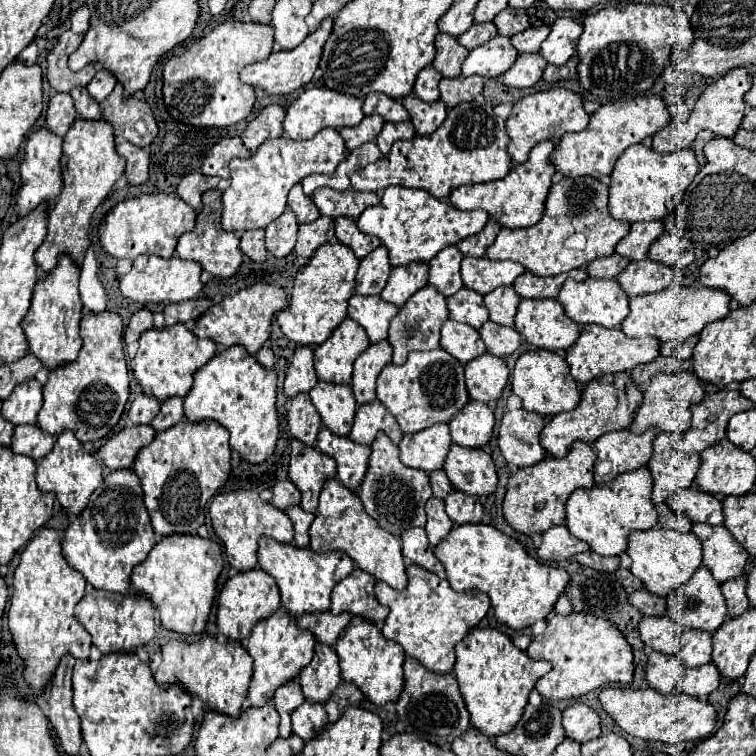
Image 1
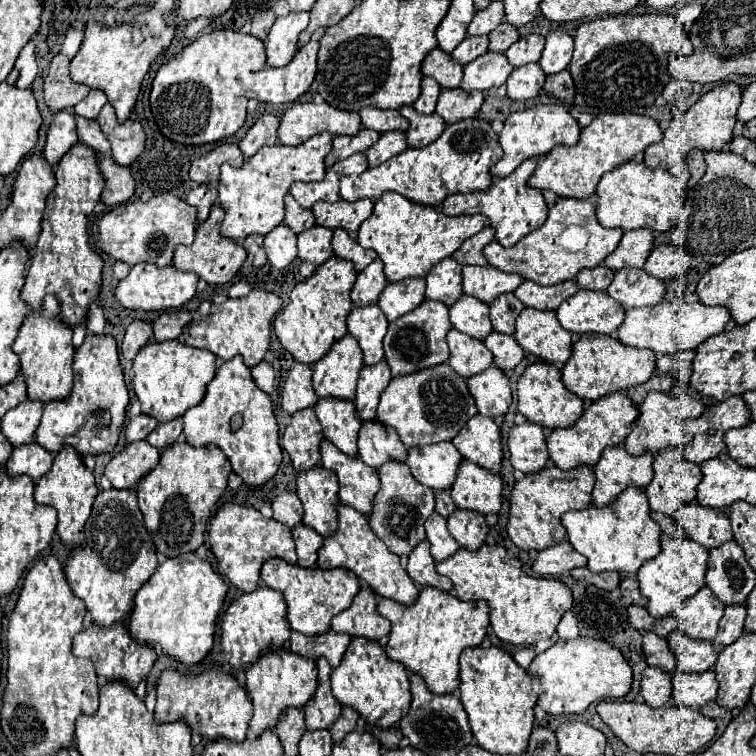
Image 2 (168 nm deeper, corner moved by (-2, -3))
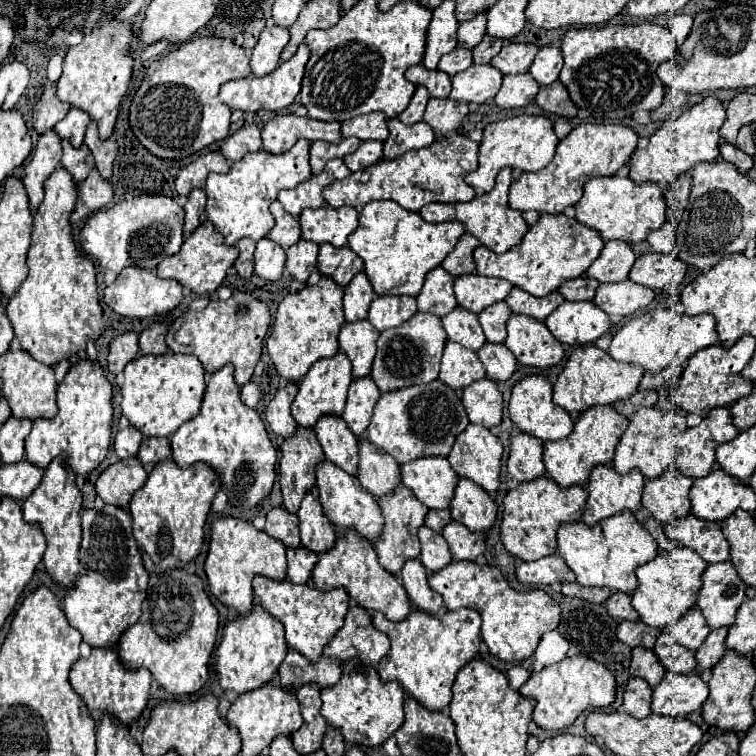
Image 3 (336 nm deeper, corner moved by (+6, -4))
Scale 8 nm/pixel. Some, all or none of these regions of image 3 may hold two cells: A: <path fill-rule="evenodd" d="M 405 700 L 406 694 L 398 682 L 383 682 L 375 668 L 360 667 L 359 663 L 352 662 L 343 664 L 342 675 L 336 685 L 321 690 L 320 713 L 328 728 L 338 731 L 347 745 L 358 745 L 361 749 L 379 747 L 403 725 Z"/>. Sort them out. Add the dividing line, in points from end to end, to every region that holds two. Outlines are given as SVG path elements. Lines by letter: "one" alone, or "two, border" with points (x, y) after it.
A: one

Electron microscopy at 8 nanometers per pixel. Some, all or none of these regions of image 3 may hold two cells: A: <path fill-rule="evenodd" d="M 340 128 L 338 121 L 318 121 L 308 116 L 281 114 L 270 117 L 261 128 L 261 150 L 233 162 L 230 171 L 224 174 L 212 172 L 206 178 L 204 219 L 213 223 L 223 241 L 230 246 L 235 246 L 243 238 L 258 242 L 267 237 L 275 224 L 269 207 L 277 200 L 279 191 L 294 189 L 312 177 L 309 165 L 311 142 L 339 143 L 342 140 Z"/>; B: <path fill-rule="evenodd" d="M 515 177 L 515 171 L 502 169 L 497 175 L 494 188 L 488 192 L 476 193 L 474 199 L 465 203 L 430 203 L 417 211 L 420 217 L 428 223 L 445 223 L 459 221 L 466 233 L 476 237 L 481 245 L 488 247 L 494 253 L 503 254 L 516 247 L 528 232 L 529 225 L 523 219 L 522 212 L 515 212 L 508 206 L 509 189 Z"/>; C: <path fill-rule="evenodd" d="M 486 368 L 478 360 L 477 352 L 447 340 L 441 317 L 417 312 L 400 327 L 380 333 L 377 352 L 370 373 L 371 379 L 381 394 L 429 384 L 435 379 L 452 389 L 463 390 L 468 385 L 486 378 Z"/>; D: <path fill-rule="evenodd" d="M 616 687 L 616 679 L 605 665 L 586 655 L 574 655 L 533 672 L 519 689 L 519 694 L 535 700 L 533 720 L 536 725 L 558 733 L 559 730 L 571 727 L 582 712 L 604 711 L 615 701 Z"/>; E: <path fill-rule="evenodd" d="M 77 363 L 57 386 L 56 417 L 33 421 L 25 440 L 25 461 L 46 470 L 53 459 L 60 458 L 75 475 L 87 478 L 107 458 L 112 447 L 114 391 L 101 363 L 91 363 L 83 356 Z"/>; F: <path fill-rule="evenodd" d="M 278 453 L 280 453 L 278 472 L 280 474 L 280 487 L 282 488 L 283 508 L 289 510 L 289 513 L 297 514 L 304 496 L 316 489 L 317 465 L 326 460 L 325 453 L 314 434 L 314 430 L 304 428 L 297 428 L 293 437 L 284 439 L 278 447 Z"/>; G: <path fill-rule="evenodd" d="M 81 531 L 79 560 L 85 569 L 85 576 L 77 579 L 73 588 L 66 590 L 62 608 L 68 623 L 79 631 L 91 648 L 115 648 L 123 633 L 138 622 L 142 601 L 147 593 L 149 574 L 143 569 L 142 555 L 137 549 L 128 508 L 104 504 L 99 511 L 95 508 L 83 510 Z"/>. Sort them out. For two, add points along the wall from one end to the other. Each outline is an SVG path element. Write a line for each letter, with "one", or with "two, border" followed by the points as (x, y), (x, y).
A: two, border (310, 142), (306, 138), (300, 138), (289, 149), (281, 153), (261, 150)
B: one
C: two, border (447, 340), (440, 357), (438, 378)
D: one
E: one
F: one
G: one

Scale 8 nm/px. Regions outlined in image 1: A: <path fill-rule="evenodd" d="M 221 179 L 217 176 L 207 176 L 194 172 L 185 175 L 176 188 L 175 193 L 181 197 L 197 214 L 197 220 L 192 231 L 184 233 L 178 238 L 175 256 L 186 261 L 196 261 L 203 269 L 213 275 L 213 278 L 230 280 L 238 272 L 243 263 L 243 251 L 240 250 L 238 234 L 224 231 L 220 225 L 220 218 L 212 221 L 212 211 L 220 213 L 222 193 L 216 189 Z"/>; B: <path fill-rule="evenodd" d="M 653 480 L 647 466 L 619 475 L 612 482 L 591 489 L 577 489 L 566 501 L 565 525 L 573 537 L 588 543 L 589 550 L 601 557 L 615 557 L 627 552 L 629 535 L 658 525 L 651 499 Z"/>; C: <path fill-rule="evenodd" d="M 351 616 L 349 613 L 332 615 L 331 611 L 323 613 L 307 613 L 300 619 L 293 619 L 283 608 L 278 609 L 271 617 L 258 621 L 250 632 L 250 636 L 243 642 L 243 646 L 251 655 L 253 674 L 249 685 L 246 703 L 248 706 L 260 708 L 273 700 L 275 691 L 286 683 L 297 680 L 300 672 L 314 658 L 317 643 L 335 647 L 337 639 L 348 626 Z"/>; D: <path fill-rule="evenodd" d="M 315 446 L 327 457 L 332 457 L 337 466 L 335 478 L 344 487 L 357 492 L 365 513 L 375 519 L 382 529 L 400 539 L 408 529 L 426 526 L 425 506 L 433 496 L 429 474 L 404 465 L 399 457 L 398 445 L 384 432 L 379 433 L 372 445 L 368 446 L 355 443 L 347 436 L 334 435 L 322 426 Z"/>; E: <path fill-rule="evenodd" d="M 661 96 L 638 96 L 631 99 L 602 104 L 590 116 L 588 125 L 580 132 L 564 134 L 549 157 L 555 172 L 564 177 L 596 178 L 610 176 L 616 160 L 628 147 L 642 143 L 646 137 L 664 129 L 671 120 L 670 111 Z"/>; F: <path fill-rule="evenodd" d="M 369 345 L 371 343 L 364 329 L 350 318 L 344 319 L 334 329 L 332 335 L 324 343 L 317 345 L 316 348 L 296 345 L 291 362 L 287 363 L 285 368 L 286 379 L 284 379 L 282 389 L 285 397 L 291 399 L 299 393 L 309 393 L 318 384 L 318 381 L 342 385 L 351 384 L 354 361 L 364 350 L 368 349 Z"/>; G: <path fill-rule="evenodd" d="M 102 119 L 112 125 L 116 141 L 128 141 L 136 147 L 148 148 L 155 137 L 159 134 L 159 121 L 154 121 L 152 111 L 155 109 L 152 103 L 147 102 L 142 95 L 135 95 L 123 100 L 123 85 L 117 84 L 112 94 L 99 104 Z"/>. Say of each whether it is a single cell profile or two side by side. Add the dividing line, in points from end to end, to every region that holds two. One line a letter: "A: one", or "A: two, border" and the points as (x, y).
A: two, border (215, 189), (208, 189), (201, 196), (202, 205), (197, 214)
B: one
C: two, border (297, 620), (298, 626), (303, 630), (307, 630), (317, 642)
D: two, border (371, 446), (367, 470), (357, 492)
E: one
F: two, border (313, 348), (313, 369), (319, 380)
G: one

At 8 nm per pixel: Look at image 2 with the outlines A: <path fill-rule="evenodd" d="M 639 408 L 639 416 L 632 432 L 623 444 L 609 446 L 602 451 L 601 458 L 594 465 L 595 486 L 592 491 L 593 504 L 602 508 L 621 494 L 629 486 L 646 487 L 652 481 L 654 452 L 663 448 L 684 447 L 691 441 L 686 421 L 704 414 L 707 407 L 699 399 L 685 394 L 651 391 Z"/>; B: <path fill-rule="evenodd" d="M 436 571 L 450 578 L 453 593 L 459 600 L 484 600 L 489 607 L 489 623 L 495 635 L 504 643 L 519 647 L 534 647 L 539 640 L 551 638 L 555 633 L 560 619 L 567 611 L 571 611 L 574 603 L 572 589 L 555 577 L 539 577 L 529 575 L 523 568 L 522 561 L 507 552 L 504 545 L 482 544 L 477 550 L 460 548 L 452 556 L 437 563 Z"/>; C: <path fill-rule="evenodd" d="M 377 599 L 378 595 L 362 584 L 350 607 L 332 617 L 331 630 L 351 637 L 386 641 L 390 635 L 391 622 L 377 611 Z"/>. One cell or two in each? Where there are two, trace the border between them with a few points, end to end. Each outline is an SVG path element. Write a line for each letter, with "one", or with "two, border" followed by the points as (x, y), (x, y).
A: two, border (622, 445), (634, 455), (646, 450), (653, 453)
B: one
C: one

